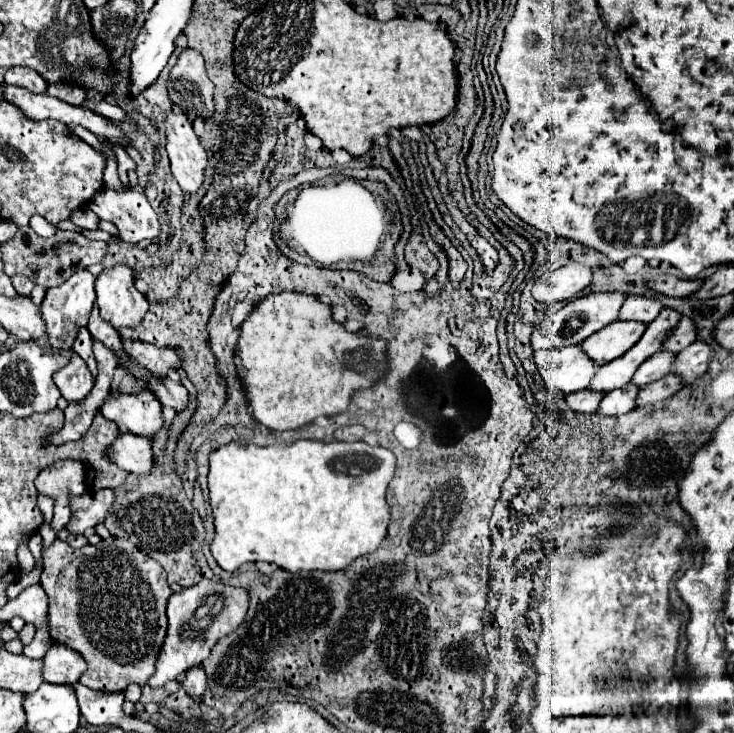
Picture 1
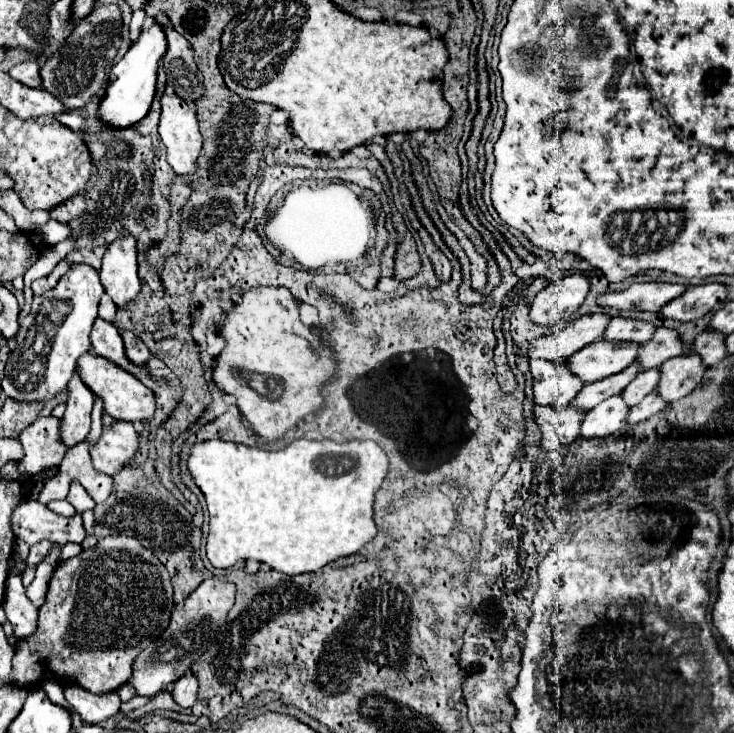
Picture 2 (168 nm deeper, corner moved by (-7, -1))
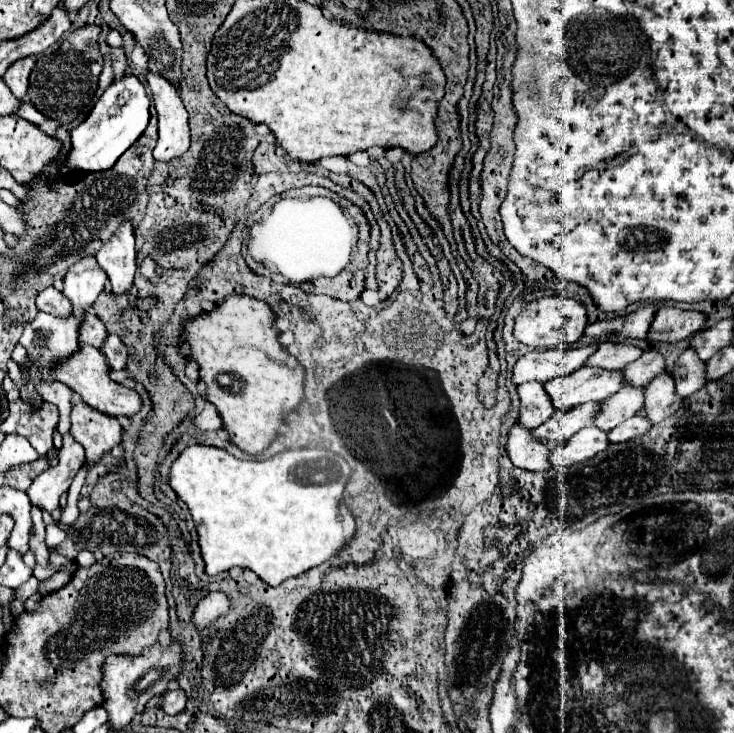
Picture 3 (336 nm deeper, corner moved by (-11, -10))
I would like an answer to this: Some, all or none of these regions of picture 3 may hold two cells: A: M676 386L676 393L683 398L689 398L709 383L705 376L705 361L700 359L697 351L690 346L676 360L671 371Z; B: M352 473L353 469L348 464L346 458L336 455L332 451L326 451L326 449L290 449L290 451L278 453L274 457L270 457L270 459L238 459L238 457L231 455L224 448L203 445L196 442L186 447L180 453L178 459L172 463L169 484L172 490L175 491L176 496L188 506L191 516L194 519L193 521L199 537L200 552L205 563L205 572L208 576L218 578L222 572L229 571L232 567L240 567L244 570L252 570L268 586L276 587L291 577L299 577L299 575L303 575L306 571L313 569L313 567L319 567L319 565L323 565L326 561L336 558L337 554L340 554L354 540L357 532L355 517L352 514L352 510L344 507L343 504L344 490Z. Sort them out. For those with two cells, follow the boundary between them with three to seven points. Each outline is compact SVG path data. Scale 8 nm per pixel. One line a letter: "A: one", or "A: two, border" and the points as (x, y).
A: one
B: one

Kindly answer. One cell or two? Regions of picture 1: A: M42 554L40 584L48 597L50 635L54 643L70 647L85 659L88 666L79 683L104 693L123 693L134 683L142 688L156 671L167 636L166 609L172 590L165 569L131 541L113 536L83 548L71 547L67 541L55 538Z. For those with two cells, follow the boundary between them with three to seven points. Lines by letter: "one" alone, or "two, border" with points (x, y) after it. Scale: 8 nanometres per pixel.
A: one

